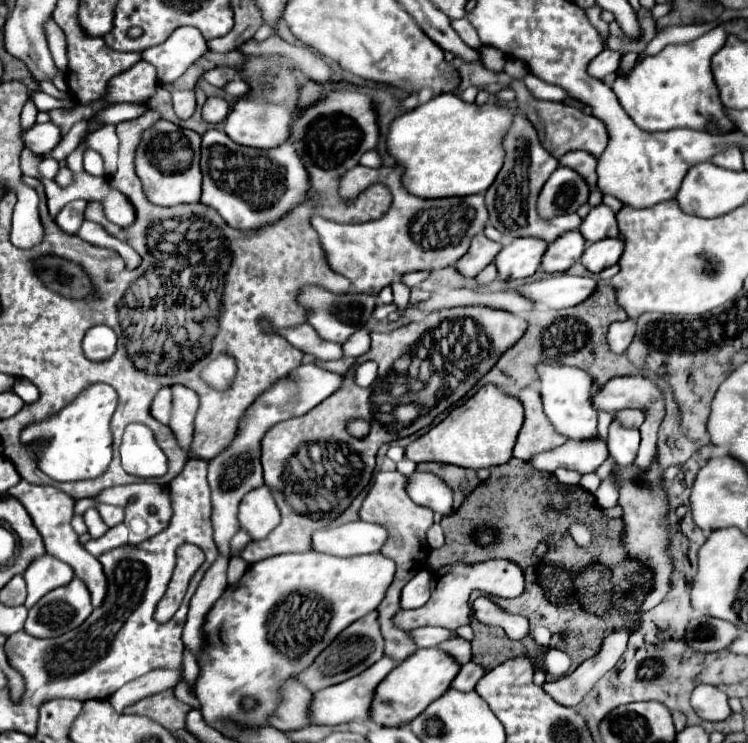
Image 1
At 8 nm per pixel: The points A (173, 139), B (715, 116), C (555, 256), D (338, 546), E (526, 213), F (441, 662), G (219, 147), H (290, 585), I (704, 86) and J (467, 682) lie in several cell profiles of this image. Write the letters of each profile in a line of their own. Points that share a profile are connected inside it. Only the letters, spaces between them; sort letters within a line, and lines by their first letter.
A
B I
C
D
E
F
G
H
J

